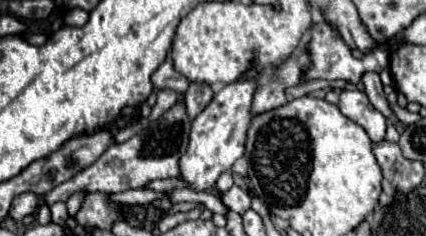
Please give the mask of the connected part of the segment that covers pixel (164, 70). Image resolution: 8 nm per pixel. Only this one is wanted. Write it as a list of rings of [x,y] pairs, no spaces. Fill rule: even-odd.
[[[167,58],[151,76],[151,84],[153,84],[153,90],[163,90],[163,88],[169,88],[169,90],[175,90],[175,92],[185,92],[189,82],[187,78],[183,78],[179,72],[173,70],[173,62]]]

